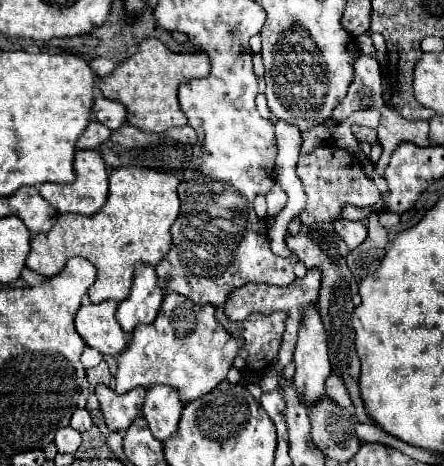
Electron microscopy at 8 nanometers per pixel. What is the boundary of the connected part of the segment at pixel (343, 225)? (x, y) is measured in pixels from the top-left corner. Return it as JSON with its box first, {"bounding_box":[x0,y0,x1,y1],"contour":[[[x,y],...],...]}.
{"bounding_box":[333,220,367,250],"contour":[[[337,220],[333,224],[335,232],[341,236],[341,240],[349,246],[349,250],[355,250],[365,238],[367,238],[367,228],[361,222],[349,222],[349,220]]]}

